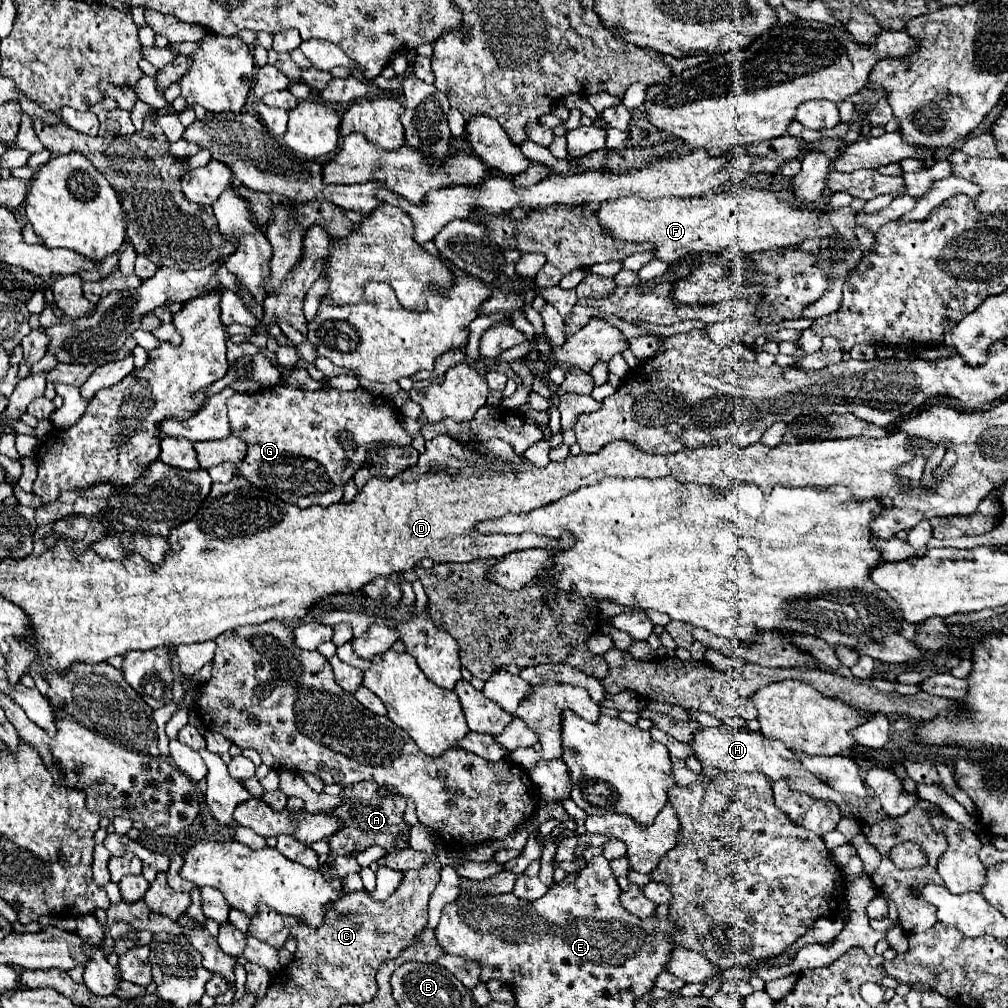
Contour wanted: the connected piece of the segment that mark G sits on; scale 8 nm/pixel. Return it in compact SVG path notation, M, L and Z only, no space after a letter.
M290 385L264 387L258 393L238 393L226 401L228 419L232 435L246 441L248 451L240 463L240 475L260 489L280 497L284 503L296 507L340 503L344 495L344 485L354 477L354 473L366 463L368 451L376 445L388 447L408 447L412 443L410 431L404 429L402 415L392 407L392 403L380 395L358 387L354 391L338 391L326 387L322 391L304 391Z

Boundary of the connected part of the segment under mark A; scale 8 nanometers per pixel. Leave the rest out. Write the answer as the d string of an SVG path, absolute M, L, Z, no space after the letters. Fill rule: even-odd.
M360 781L356 785L350 785L350 787L342 789L342 793L340 793L342 805L338 805L336 809L330 811L332 817L336 817L336 819L342 821L342 827L332 837L326 839L332 853L350 857L354 851L364 851L364 849L368 849L372 845L378 845L378 847L382 847L386 851L386 867L390 867L390 869L398 869L398 871L422 869L424 865L428 865L428 861L436 861L442 867L448 865L452 868L457 868L459 866L458 860L452 858L452 855L449 855L448 851L446 853L445 849L440 847L440 845L437 845L437 851L434 855L422 853L422 851L414 851L410 847L396 849L398 839L404 837L408 841L410 829L412 829L404 821L406 799L398 797L398 795L386 795L386 797L382 797L378 793L378 789L380 787L376 785L376 781Z

